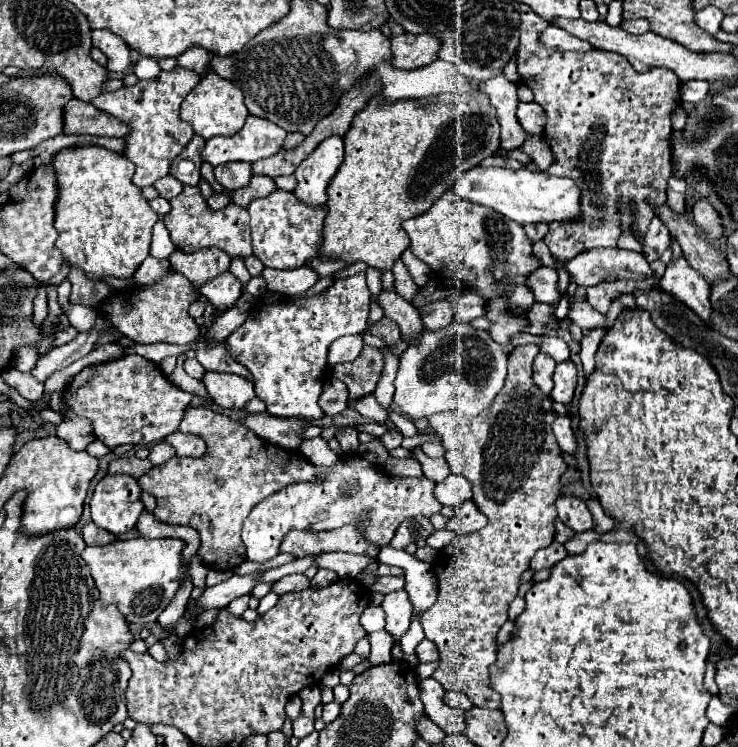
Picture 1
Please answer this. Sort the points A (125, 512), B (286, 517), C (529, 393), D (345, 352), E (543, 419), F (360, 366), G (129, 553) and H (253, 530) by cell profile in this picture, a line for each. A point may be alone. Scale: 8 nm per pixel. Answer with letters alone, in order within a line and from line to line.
A
B H
C E
D
F
G

